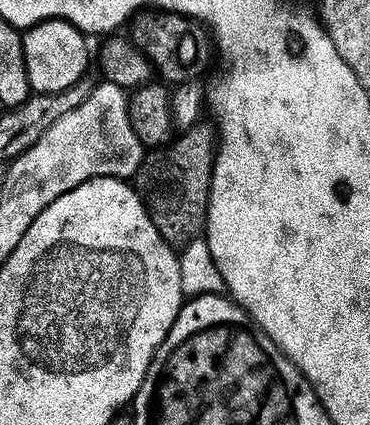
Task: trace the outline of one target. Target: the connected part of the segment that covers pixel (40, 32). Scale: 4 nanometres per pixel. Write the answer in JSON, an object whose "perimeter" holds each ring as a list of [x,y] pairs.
{"perimeter":[[[45,19],[22,34],[23,57],[27,67],[30,92],[59,93],[67,85],[86,78],[89,67],[89,47],[86,36],[65,19]]]}

